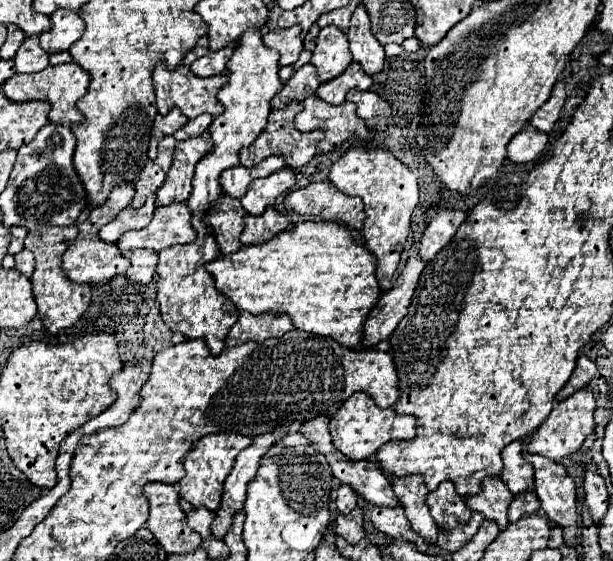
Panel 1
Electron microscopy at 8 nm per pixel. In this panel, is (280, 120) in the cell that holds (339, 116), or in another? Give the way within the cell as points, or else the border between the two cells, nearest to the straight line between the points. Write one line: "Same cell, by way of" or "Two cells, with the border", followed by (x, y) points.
Two cells, with the border (302, 102), (304, 109), (295, 117), (294, 124), (302, 132), (322, 131), (324, 139), (318, 144), (316, 154)

